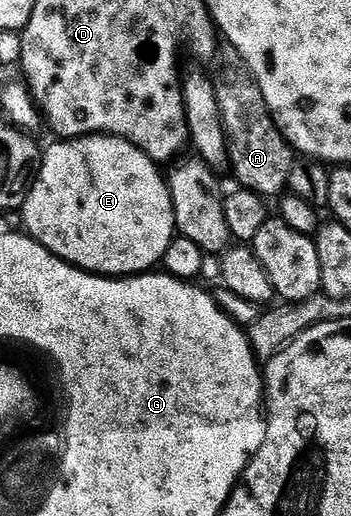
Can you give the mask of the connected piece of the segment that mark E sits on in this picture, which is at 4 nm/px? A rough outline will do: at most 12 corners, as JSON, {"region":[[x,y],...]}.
{"region":[[60,139],[26,235],[96,276],[150,273],[177,235],[160,165]]}

